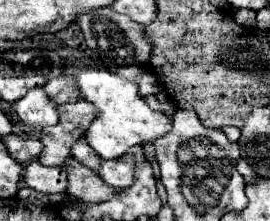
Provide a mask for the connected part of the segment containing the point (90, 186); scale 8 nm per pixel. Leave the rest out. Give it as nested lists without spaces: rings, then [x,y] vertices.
[[[73,157],[65,161],[63,169],[67,171],[67,193],[79,201],[99,203],[99,201],[115,195],[115,191],[119,191],[115,187],[107,187],[99,179],[99,175],[95,175],[95,171],[83,167]]]

